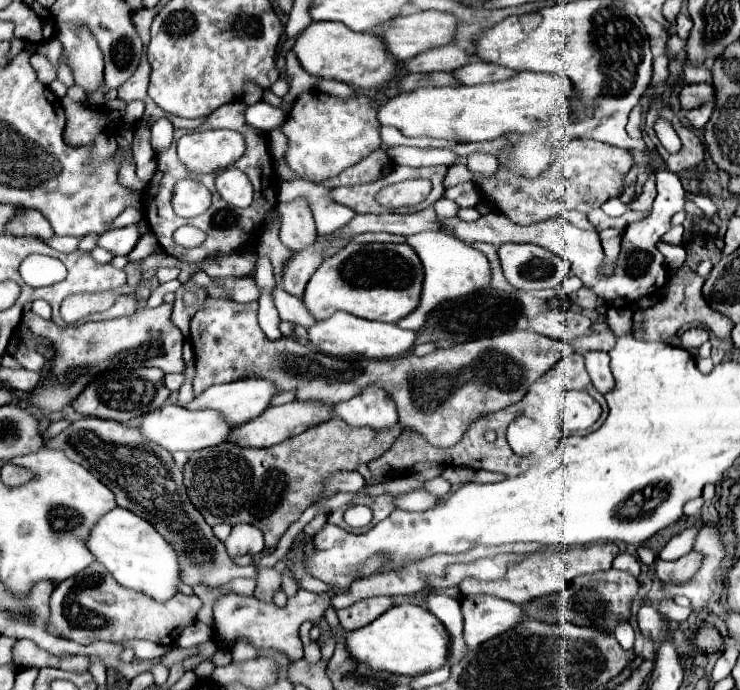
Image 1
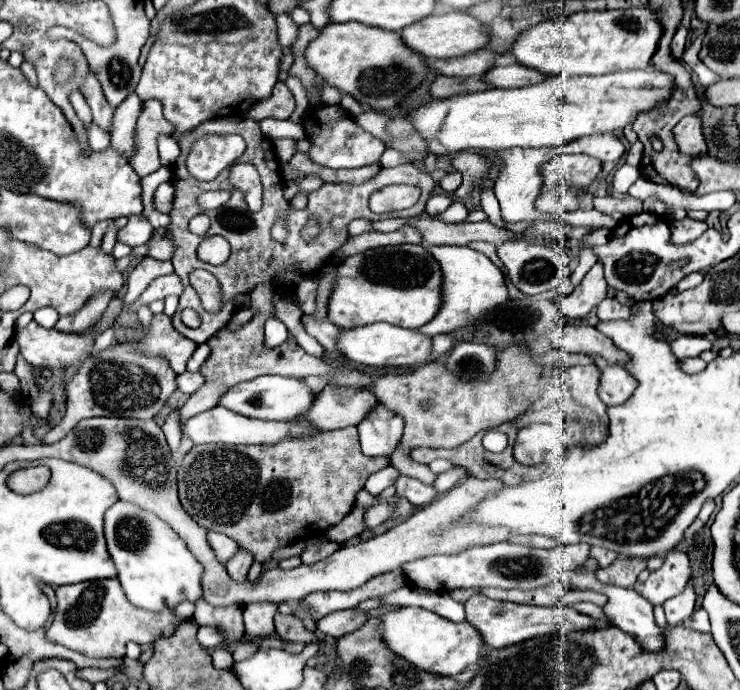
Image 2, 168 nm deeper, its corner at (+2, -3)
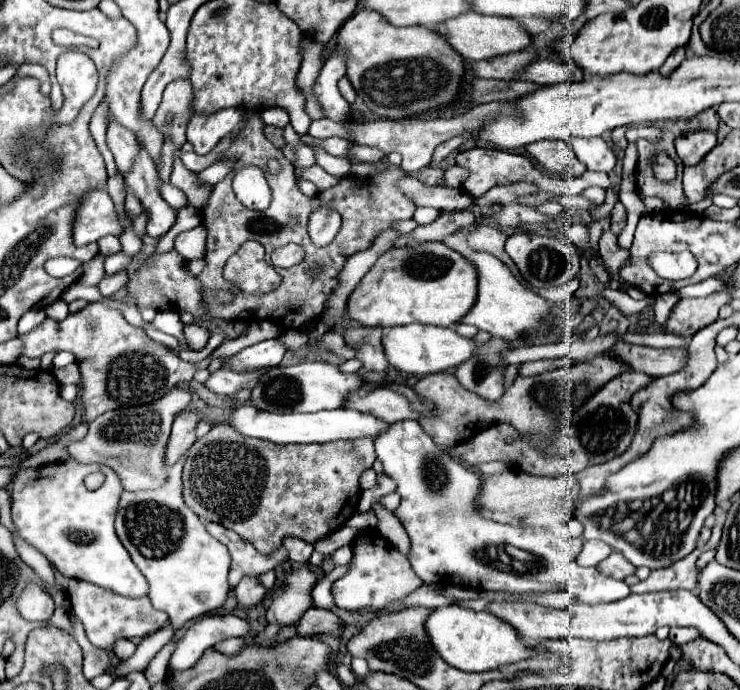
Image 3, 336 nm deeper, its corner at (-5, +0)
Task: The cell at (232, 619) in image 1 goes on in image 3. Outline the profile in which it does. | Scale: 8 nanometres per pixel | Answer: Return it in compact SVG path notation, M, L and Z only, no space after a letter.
M365 528L353 540L353 558L343 578L333 582L331 594L337 608L343 610L381 610L417 590L423 582L413 572L409 560L379 534L377 528Z

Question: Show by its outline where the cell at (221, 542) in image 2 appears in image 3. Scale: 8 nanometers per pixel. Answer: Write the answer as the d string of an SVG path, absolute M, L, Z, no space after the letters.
M205 522L207 532L217 538L221 544L225 544L231 550L231 574L229 574L229 586L235 588L245 576L261 576L267 570L273 570L279 562L287 560L287 550L279 548L275 554L271 556L263 556L259 554L251 542L243 540L239 534L235 534L233 530L217 524L217 522Z

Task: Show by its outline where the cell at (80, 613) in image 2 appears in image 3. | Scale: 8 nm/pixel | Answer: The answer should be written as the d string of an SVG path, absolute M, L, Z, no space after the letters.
M69 580L67 592L71 598L73 614L83 622L87 638L93 646L99 646L103 650L111 650L113 642L119 638L143 638L159 630L167 622L167 614L161 610L155 610L151 606L149 598L127 598L119 596L111 590L103 590L99 586L93 586L91 582L83 580Z

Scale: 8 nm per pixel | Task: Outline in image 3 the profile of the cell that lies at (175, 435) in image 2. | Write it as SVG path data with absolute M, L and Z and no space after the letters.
M177 462L169 470L169 478L161 488L155 490L139 490L139 492L123 492L117 508L117 520L115 530L121 540L121 544L131 554L137 568L143 572L143 576L149 580L149 598L157 610L163 610L169 614L171 622L177 624L173 628L181 628L187 620L209 614L213 610L219 610L229 594L229 566L231 556L227 546L217 542L207 530L201 518L185 504L183 492L181 492L181 468L183 464Z

